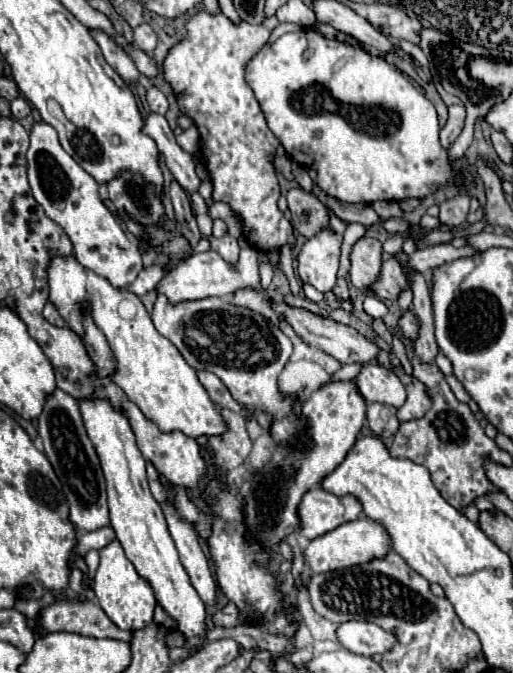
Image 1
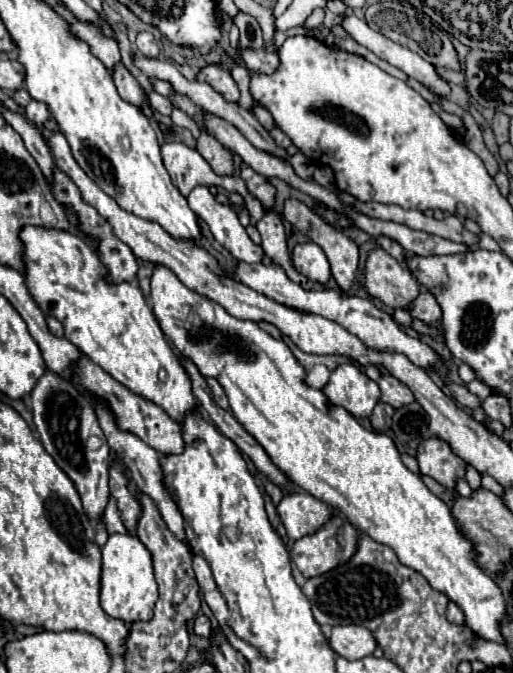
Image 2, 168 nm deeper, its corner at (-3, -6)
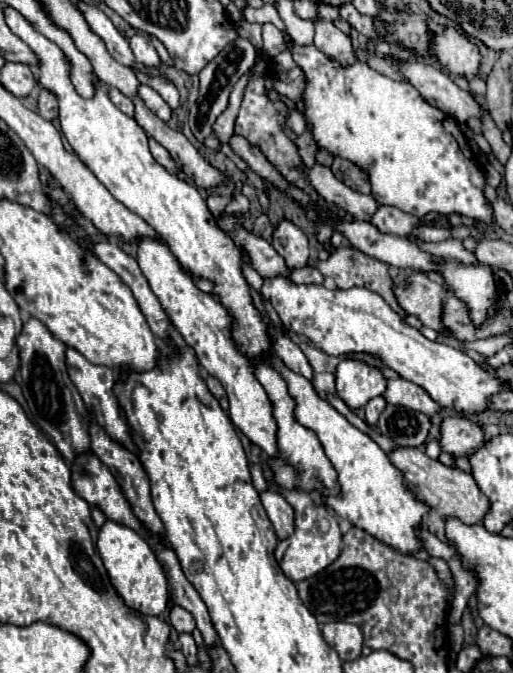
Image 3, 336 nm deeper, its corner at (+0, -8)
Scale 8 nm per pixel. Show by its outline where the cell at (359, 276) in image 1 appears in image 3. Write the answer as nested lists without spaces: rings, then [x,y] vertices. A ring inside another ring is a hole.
[[[409,272],[399,280],[393,280],[393,292],[407,314],[417,316],[425,326],[443,332],[441,308],[447,290],[441,284],[429,280],[421,272]]]

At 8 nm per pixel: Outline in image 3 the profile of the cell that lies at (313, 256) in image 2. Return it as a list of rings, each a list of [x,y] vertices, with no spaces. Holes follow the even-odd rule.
[[[283,220],[273,232],[273,248],[283,256],[287,268],[305,268],[309,260],[307,236],[291,222]]]

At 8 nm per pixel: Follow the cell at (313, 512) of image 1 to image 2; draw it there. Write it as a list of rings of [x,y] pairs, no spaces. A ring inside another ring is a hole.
[[[308,492],[284,496],[278,502],[276,512],[284,522],[288,538],[292,538],[292,540],[312,534],[314,530],[318,530],[318,526],[328,522],[328,518],[334,514],[334,510],[330,506],[316,500]]]

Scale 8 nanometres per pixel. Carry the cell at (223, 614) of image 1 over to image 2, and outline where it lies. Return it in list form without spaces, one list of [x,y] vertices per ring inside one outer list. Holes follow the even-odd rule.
[[[196,616],[196,618],[194,618],[194,626],[192,626],[192,630],[194,630],[196,636],[200,636],[200,638],[208,638],[210,632],[212,632],[212,624],[210,624],[210,620],[208,620],[206,616]]]

